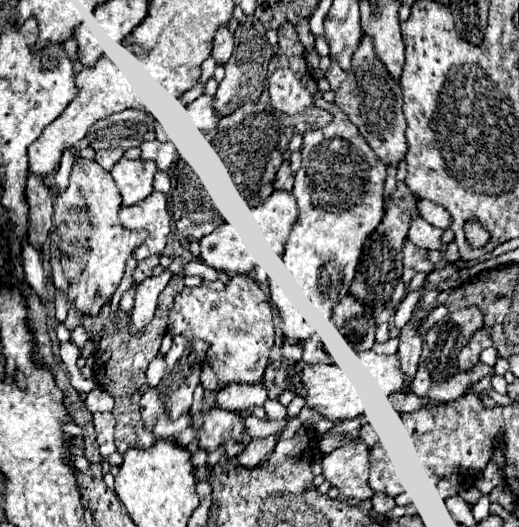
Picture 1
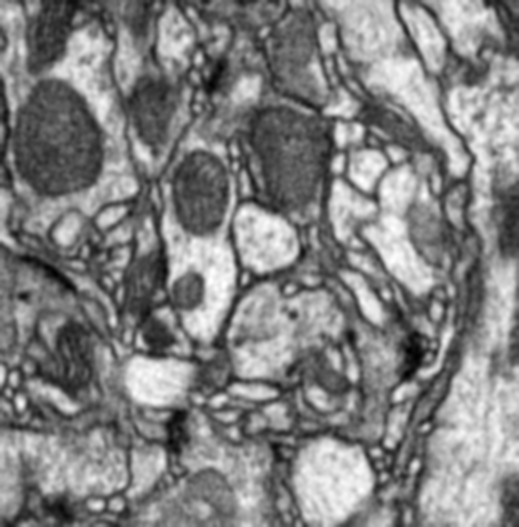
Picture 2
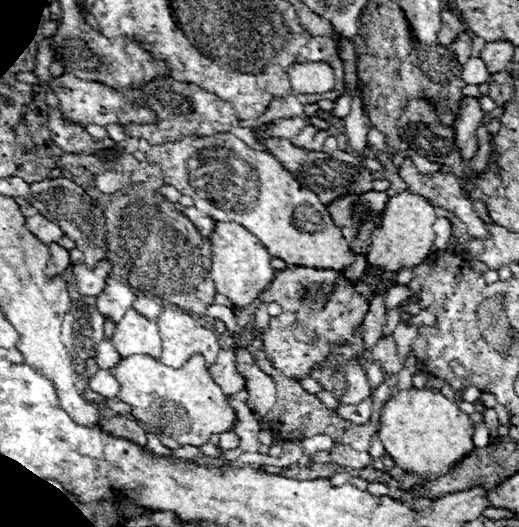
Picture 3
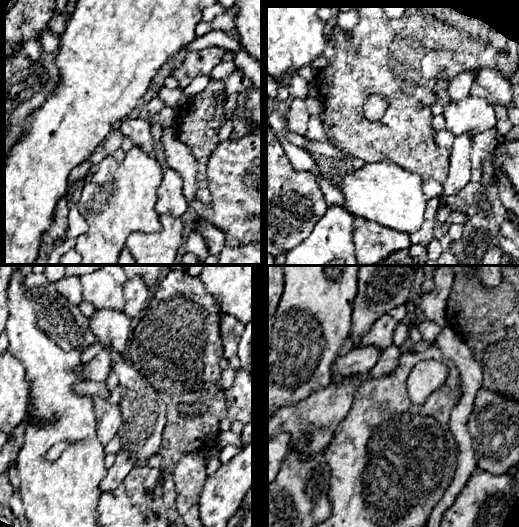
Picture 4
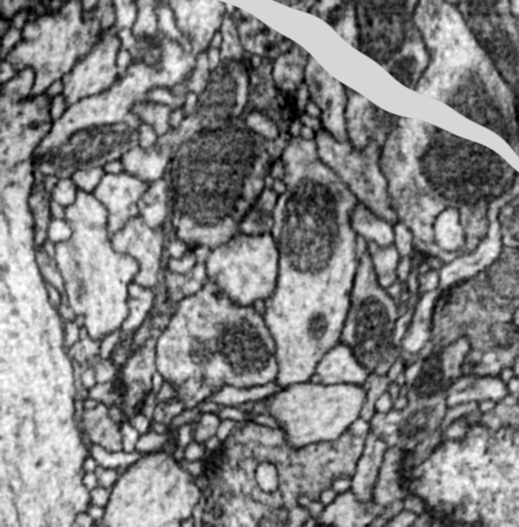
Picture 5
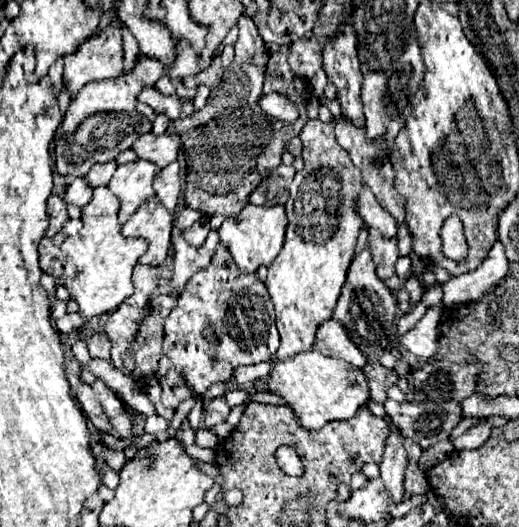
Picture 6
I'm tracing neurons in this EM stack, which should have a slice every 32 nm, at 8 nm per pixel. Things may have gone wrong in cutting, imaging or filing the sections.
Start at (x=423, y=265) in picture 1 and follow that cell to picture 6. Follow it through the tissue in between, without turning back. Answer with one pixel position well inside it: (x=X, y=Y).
(x=385, y=250)

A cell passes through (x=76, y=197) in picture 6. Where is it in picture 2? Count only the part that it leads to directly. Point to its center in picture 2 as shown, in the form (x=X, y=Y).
(x=423, y=159)

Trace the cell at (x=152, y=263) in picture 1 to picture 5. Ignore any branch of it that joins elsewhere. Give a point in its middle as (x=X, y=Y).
(x=140, y=300)

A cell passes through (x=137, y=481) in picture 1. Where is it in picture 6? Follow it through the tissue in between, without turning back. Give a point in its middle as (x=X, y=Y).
(x=160, y=487)

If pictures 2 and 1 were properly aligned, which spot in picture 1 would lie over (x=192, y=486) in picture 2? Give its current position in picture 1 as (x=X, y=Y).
(x=297, y=505)

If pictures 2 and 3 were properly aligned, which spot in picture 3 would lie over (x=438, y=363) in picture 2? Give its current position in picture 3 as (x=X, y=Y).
(x=275, y=460)

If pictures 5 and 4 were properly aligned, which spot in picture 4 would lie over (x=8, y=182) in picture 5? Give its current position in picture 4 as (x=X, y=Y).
(x=17, y=244)

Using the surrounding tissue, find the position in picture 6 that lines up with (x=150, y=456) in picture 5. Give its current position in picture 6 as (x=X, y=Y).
(x=160, y=441)

